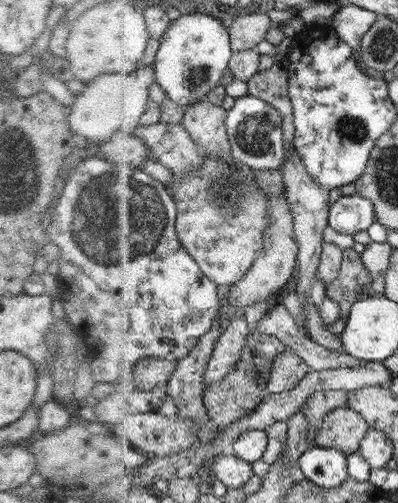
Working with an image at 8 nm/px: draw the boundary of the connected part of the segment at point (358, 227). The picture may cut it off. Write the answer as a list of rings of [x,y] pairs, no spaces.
[[[358,194],[342,196],[332,205],[330,225],[345,235],[367,231],[377,220],[374,206],[371,200]]]

